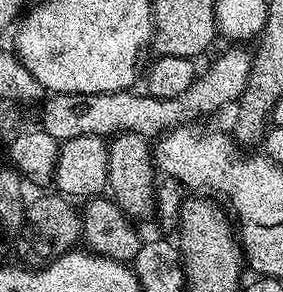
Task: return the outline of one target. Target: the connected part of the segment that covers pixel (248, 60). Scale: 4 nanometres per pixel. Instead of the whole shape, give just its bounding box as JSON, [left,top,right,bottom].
[42,45,253,141]

